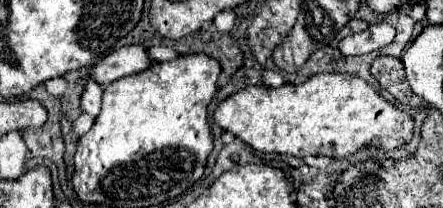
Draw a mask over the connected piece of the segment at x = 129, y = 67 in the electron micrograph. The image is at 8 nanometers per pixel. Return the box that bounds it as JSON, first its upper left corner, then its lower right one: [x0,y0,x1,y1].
[89,46,151,86]

